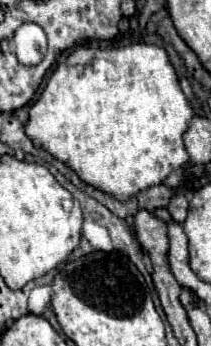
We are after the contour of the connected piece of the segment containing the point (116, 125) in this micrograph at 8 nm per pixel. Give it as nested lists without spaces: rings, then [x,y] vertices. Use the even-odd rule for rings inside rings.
[[[131,43],[109,49],[77,47],[49,77],[41,97],[29,111],[25,131],[35,145],[47,149],[53,157],[75,169],[85,183],[115,195],[119,201],[127,201],[139,191],[159,185],[169,173],[189,163],[183,133],[193,117],[195,111],[163,47],[153,43]]]

